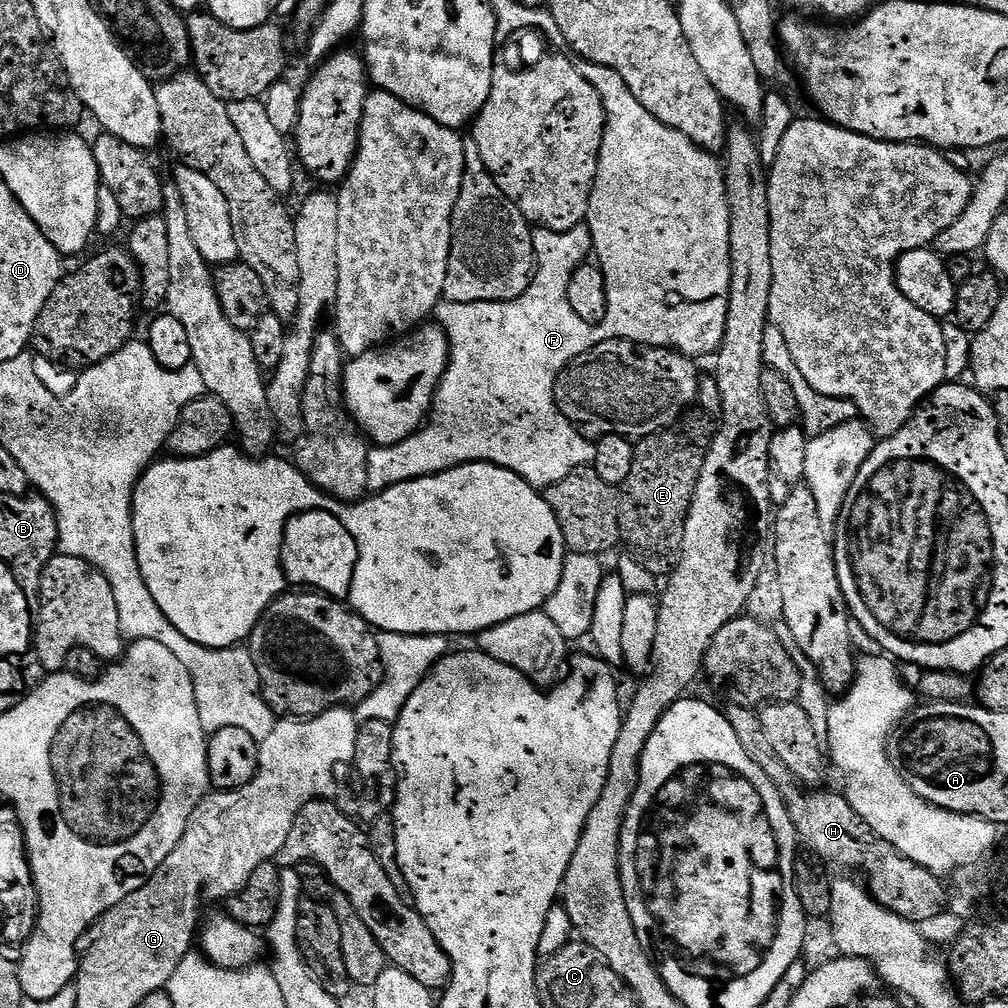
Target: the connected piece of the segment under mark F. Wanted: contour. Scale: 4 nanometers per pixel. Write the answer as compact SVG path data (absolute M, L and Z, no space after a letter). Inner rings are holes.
M648 116L643 118L644 120L612 120L607 119L604 125L604 136L602 142L602 149L599 151L598 158L598 170L596 171L596 177L594 178L594 186L592 187L592 193L590 194L590 202L588 203L588 215L586 217L586 223L575 224L573 228L567 228L564 232L555 232L549 228L537 227L532 234L532 241L534 242L534 254L536 255L536 266L532 273L532 280L530 286L518 297L516 300L499 300L498 302L450 302L444 300L436 307L434 313L435 323L439 324L444 329L446 335L448 335L448 369L444 371L444 377L440 379L440 384L436 387L436 397L432 399L432 407L423 423L423 425L417 428L416 432L412 436L408 436L402 442L397 444L385 444L383 446L376 446L368 453L368 486L373 493L386 490L390 486L395 484L401 484L407 480L413 480L419 476L433 476L435 472L445 472L451 468L457 468L463 464L497 464L503 468L509 468L514 474L518 474L523 478L527 484L531 484L533 488L537 490L547 490L550 486L554 486L558 482L562 482L562 478L566 478L574 470L579 468L587 468L595 461L596 458L596 445L590 439L587 440L583 436L581 429L577 425L573 424L571 420L567 420L561 413L560 408L556 404L556 377L560 375L560 371L569 364L576 357L580 357L586 352L586 350L592 349L596 345L600 345L604 341L608 340L637 340L640 344L649 344L650 346L658 346L659 348L672 348L676 352L682 352L686 356L693 358L701 358L700 356L711 357L713 354L720 351L720 343L724 337L724 331L726 330L726 310L728 309L728 299L730 298L730 210L728 209L728 199L726 198L726 186L724 185L724 170L721 161L717 159L711 152L705 152L703 148L699 148L694 142L690 142L690 138L686 138L686 134L682 134L674 127L666 126L665 123L658 122L658 118ZM592 248L596 251L594 256L595 263L599 264L602 274L604 275L604 285L606 286L606 310L604 315L597 322L588 321L581 318L581 316L575 313L573 306L570 305L570 298L568 291L570 290L570 278L574 274L574 270L579 264L585 263L589 259L588 256L592 252Z

